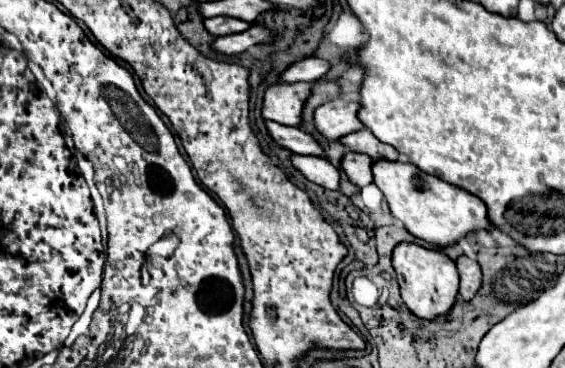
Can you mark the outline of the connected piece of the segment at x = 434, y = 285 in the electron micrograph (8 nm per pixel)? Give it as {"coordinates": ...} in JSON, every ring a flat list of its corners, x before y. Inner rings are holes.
{"coordinates":[[401,242,393,250,393,268,397,272,403,302,419,318,433,318,447,314,453,300,459,296,459,274,455,262,443,250,429,250,413,242]]}

